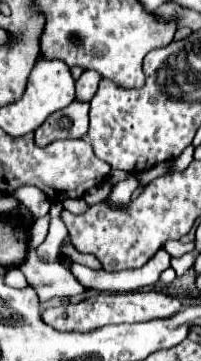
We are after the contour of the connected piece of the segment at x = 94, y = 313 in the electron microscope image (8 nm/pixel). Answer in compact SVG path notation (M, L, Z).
M136 291L136 293L100 293L94 297L88 297L80 303L68 303L54 309L46 309L42 313L42 321L56 331L94 331L98 327L104 327L108 323L136 323L136 321L152 321L152 319L164 319L172 317L182 309L182 303L178 299L172 299L166 293L160 291Z

